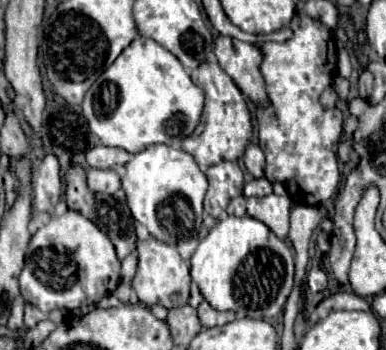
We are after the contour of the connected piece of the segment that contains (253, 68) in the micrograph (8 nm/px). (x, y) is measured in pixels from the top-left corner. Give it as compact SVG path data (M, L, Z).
M221 39L217 53L219 65L237 83L241 93L249 97L255 105L267 103L263 77L259 73L261 51L255 45L239 39Z

